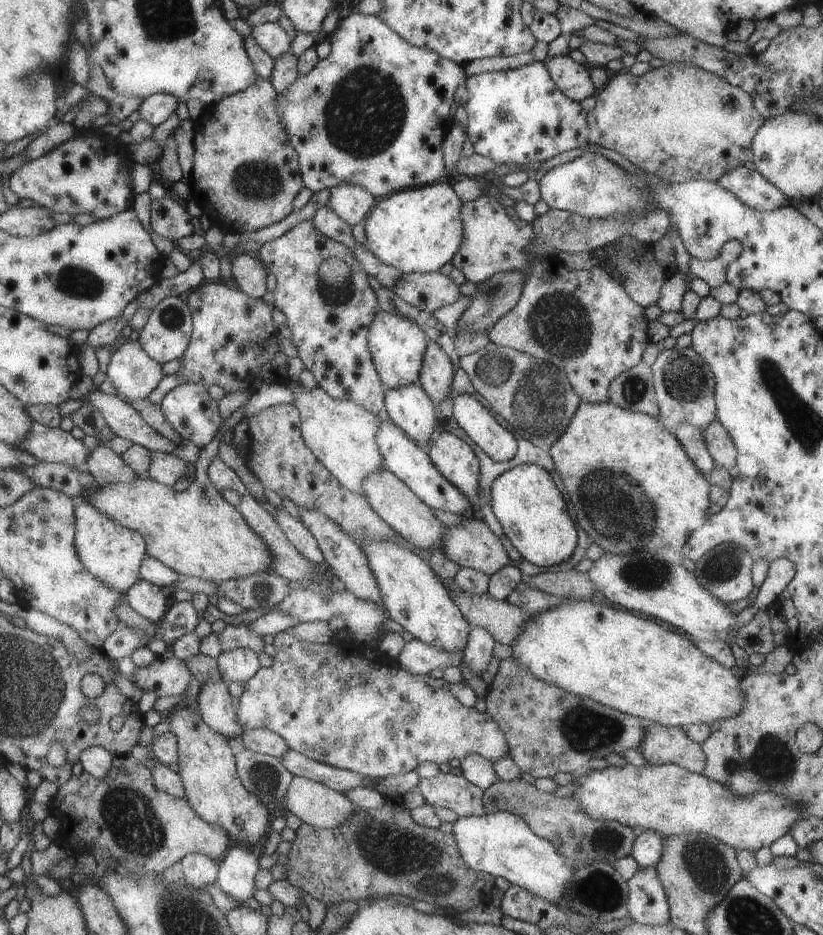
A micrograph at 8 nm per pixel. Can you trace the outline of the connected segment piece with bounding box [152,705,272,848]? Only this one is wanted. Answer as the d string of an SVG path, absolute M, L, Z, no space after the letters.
M188 705L177 708L168 719L161 720L152 729L154 738L167 732L178 736L180 761L176 769L184 780L186 797L199 816L226 828L233 842L253 848L261 847L271 832L270 808L259 796L245 788L238 771L238 748L230 738L211 728L201 712L192 710Z

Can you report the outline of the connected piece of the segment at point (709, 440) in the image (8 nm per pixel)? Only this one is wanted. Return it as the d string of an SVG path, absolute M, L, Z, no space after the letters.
M717 419L702 429L702 437L714 468L729 470L735 466L737 456L735 445Z

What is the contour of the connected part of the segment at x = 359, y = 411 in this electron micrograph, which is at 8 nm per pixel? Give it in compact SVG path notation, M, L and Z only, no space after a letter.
M293 379L288 386L294 394L292 403L300 414L302 439L307 448L337 478L340 485L362 494L362 478L384 467L374 439L379 418L353 401L332 398L319 386L307 390Z

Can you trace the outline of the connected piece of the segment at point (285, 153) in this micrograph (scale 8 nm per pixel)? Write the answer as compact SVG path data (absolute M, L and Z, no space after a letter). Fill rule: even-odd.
M259 77L254 85L251 85L247 90L238 92L230 97L225 97L221 102L212 105L206 105L203 114L196 120L195 129L195 146L196 153L194 156L194 167L192 170L191 180L193 184L199 188L199 200L203 202L203 212L209 215L219 217L223 222L235 224L235 230L238 234L247 232L255 232L261 228L267 228L271 224L281 222L283 218L287 218L291 214L291 200L293 196L299 192L301 188L300 168L297 166L297 155L292 144L290 143L290 134L287 132L286 126L282 123L282 118L278 115L278 90L274 87L271 79Z

